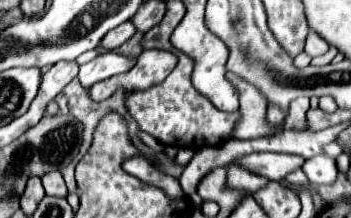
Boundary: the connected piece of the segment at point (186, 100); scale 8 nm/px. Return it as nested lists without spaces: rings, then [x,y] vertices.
[[[176,49],[178,65],[162,83],[144,89],[144,91],[128,91],[124,95],[128,113],[136,119],[138,127],[150,133],[156,141],[172,147],[186,147],[198,151],[200,147],[218,147],[230,139],[234,139],[234,129],[240,121],[240,111],[226,113],[212,105],[208,97],[196,91],[192,85],[194,61]]]

